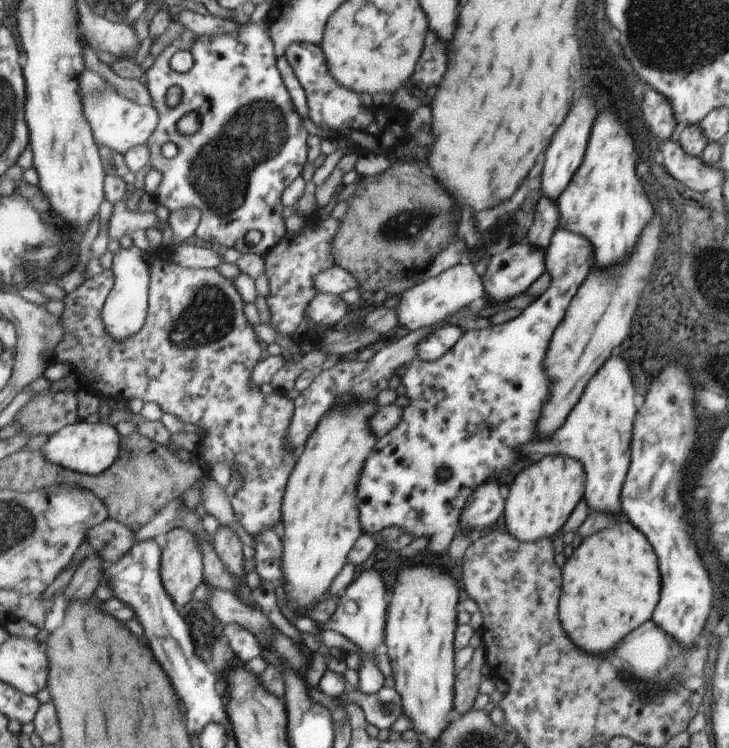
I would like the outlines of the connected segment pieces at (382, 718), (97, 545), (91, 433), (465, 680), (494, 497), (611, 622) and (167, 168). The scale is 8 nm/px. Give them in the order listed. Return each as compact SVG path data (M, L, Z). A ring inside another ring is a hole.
M383 686L378 692L367 695L350 689L336 699L340 705L355 703L365 711L365 717L376 728L392 728L394 721L403 713L401 696L395 688Z
M111 520L90 528L88 541L108 562L120 562L135 545L135 532L127 524Z
M80 420L51 436L42 450L52 462L62 465L64 468L98 476L98 474L104 474L108 468L114 466L118 460L123 438L124 436L117 426L111 426L104 422L93 423L88 420Z
M480 645L473 649L472 660L458 673L456 698L454 698L454 712L461 717L465 712L476 706L477 696L480 693L480 686L483 675L480 670L488 661L485 654L485 647Z
M496 480L486 481L474 493L465 506L461 514L460 528L468 528L471 532L479 531L483 528L492 528L498 518L502 516L505 509L505 501L500 496L501 484Z
M622 519L618 524L599 530L588 536L580 546L574 558L567 559L564 566L564 586L561 596L561 622L573 642L590 654L608 653L628 632L652 618L652 612L658 604L661 582L658 570L658 558L646 540L646 536L632 526L629 520Z
M266 2L257 4L250 16L250 24L240 25L239 30L230 35L199 37L189 50L193 56L193 66L187 72L178 73L169 67L170 58L178 51L178 48L172 45L161 52L161 55L153 62L153 65L144 72L142 79L150 92L151 105L158 111L159 116L158 126L146 142L146 146L150 149L150 166L160 170L163 174L163 179L156 193L152 196L154 202L168 208L170 213L182 207L196 207L201 212L201 221L195 230L198 238L211 242L215 245L215 248L235 248L242 254L254 253L260 256L265 256L278 241L290 234L290 222L286 222L286 206L282 204L282 193L296 178L302 178L302 174L306 174L306 166L310 166L310 130L306 130L306 118L303 118L302 114L298 113L298 106L294 106L294 94L290 94L290 86L286 86L286 74L282 74L282 66L278 66L279 56L274 46L273 35L270 34L271 5ZM170 87L178 87L182 90L180 102L173 107L168 106L166 102L167 92ZM187 112L198 112L198 116L200 116L202 121L200 130L192 136L182 136L176 130L176 122ZM166 142L172 142L172 144L177 146L178 153L173 158L165 158L160 151Z

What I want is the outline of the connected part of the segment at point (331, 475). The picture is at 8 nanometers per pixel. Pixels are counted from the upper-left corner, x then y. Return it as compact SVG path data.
M340 395L337 400L338 402L334 408L338 408L338 410L329 410L324 413L317 428L314 429L313 434L308 437L306 444L304 444L304 447L298 453L296 468L293 469L288 480L288 488L285 489L284 516L281 518L281 522L282 524L286 524L286 526L284 526L286 534L284 534L284 540L281 540L281 542L284 544L284 558L282 558L282 560L284 560L284 578L286 578L286 596L288 596L286 600L288 605L288 600L290 600L292 604L296 604L298 610L312 606L318 598L324 596L324 592L328 590L328 586L330 586L330 582L334 580L334 576L336 576L336 574L342 570L342 566L346 564L346 556L348 556L350 548L354 546L356 538L358 538L360 532L362 532L362 530L360 530L360 520L358 520L358 508L360 507L357 505L357 490L361 474L364 473L364 460L373 452L373 448L378 442L377 435L371 430L368 420L377 413L376 408L380 408L380 406L374 402L374 399L370 399L368 402L358 402L358 404L356 404L356 401L350 402L350 399L346 395Z

